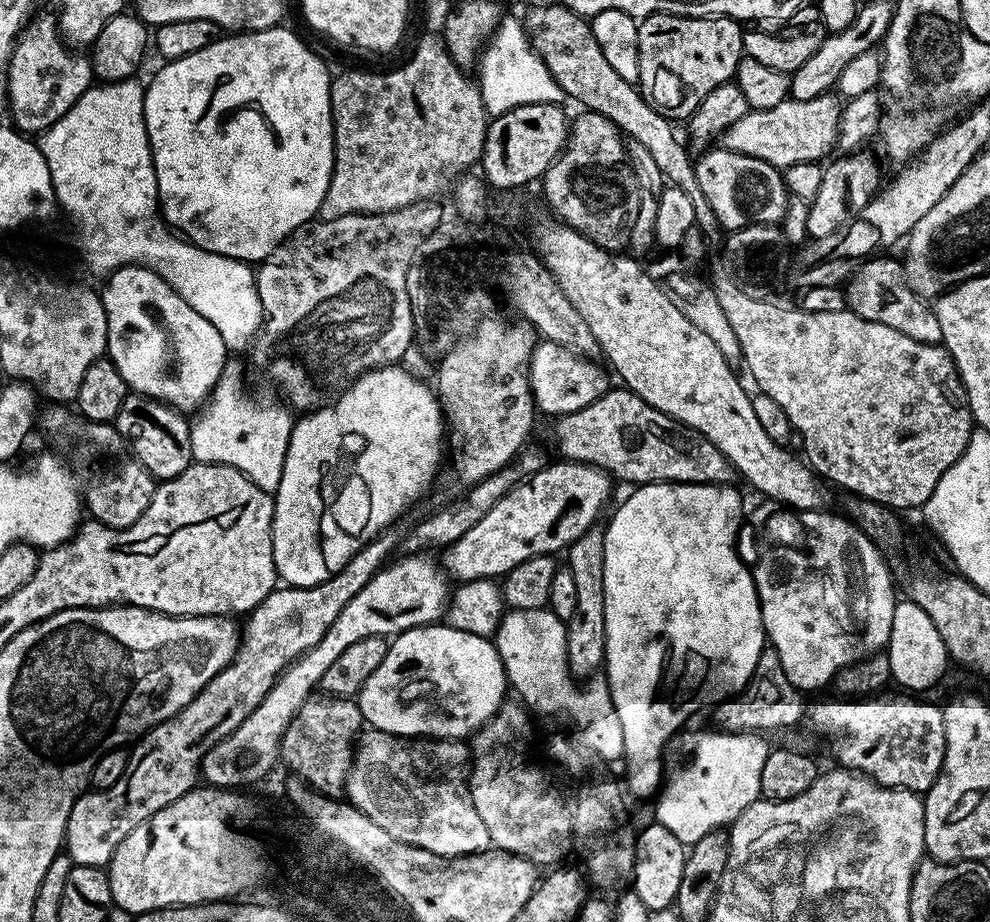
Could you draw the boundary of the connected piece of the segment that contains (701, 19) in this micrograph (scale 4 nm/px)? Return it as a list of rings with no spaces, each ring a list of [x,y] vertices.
[[[656,12],[645,16],[638,24],[638,85],[640,95],[658,114],[673,122],[687,121],[692,113],[718,86],[735,77],[736,67],[744,50],[745,29],[730,16],[672,16],[669,12]]]

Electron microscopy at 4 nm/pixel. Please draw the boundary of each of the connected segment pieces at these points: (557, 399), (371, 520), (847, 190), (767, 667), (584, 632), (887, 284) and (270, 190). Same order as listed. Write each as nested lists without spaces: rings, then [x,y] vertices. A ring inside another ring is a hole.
[[[541,339],[532,352],[528,367],[528,381],[532,387],[532,403],[541,413],[551,418],[559,418],[566,414],[574,414],[590,402],[594,402],[603,392],[609,391],[609,373],[596,365],[595,359],[580,355],[559,345],[558,342]]]
[[[385,366],[383,368],[372,368],[369,372],[364,372],[331,402],[313,408],[310,412],[303,413],[293,423],[281,482],[274,493],[276,509],[272,515],[274,566],[276,567],[277,577],[285,585],[294,588],[309,588],[315,584],[326,582],[334,574],[338,574],[342,570],[342,566],[346,566],[346,562],[350,562],[350,558],[355,556],[356,551],[369,544],[381,532],[391,529],[395,525],[392,523],[431,486],[432,479],[435,478],[436,471],[440,468],[440,440],[442,444],[446,436],[446,417],[443,408],[440,406],[440,398],[435,391],[429,385],[427,388],[422,381],[415,380],[406,369],[400,367],[404,366]]]
[[[865,150],[851,154],[837,155],[833,164],[823,165],[822,187],[810,202],[809,218],[806,222],[811,239],[828,242],[837,234],[844,232],[849,224],[860,215],[860,211],[872,200],[878,190],[876,184],[876,164]]]
[[[770,646],[764,647],[762,650],[762,654],[758,658],[758,666],[754,666],[754,674],[748,679],[747,684],[744,685],[743,688],[740,689],[739,692],[719,701],[715,705],[716,708],[716,724],[715,727],[717,729],[726,731],[726,732],[737,732],[739,734],[741,733],[755,733],[757,730],[764,730],[760,728],[792,728],[795,726],[796,723],[799,722],[800,719],[805,719],[806,716],[806,704],[804,708],[804,700],[802,697],[801,689],[796,688],[793,686],[793,684],[790,682],[790,678],[786,678],[786,670],[782,670],[782,662],[778,662],[778,654],[773,650]]]
[[[593,526],[585,530],[585,532],[576,539],[573,544],[569,544],[566,549],[566,567],[570,570],[570,574],[574,574],[574,587],[578,594],[578,604],[576,606],[576,614],[567,620],[567,634],[566,634],[566,654],[568,655],[568,671],[573,677],[582,676],[581,678],[588,678],[593,673],[599,673],[604,663],[604,651],[606,650],[606,614],[604,595],[602,594],[602,562],[604,561],[604,528],[600,526]]]
[[[873,259],[859,273],[859,276],[861,275],[860,285],[856,288],[856,296],[854,292],[854,311],[863,320],[877,320],[884,326],[894,326],[894,330],[902,330],[902,334],[910,334],[910,338],[914,338],[918,342],[940,344],[942,326],[936,317],[935,307],[929,303],[926,296],[926,301],[924,301],[923,294],[912,285],[912,280],[908,277],[903,262],[878,259]]]
[[[277,26],[275,28],[267,28],[266,30],[258,30],[257,32],[238,32],[235,34],[221,35],[210,46],[206,46],[202,50],[194,50],[194,54],[186,54],[186,58],[178,58],[177,60],[169,60],[163,65],[164,69],[153,78],[147,81],[144,90],[144,125],[146,126],[146,134],[148,135],[148,145],[152,147],[152,165],[156,171],[156,181],[158,182],[158,207],[163,215],[164,221],[167,222],[175,231],[183,234],[185,237],[195,237],[196,228],[205,236],[207,247],[212,251],[229,256],[235,260],[245,262],[257,262],[256,260],[264,260],[267,256],[272,256],[276,252],[276,247],[283,242],[287,236],[292,236],[308,219],[319,213],[326,190],[330,186],[330,178],[332,177],[332,167],[334,166],[334,138],[332,137],[332,103],[330,102],[330,90],[332,89],[332,76],[328,68],[324,65],[324,60],[316,52],[311,52],[290,29],[285,26]]]

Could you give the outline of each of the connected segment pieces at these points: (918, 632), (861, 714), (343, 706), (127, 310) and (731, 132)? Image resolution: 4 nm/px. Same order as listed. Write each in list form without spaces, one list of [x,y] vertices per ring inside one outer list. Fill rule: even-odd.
[[[907,598],[897,601],[894,608],[886,655],[890,662],[892,680],[914,691],[911,692],[914,694],[932,687],[943,676],[947,664],[950,664],[945,643],[935,629],[934,622],[920,606]]]
[[[888,696],[883,698],[831,698],[825,704],[811,705],[810,720],[812,716],[812,728],[820,736],[825,736],[832,743],[832,756],[837,760],[839,767],[844,770],[858,772],[862,776],[869,776],[875,784],[881,784],[883,788],[905,788],[917,794],[926,794],[930,790],[930,786],[938,778],[940,767],[944,761],[944,751],[946,750],[946,734],[944,733],[944,710],[938,703],[923,704],[920,698],[910,698],[907,700],[904,696]]]
[[[327,694],[313,695],[298,710],[290,726],[286,726],[286,732],[280,740],[280,760],[288,763],[296,771],[293,773],[316,791],[333,798],[339,797],[348,782],[354,745],[363,724],[364,716],[355,699],[337,698]]]
[[[127,264],[111,273],[108,285],[102,288],[102,299],[108,323],[107,359],[112,361],[118,373],[133,393],[149,396],[170,405],[177,412],[192,414],[212,395],[230,350],[222,342],[222,334],[214,330],[194,306],[185,302],[180,293],[154,268],[139,264]]]
[[[824,93],[812,99],[789,98],[768,110],[750,110],[721,135],[723,147],[732,152],[760,158],[781,170],[804,161],[821,161],[830,148],[835,147],[842,109],[841,101],[833,93]]]

